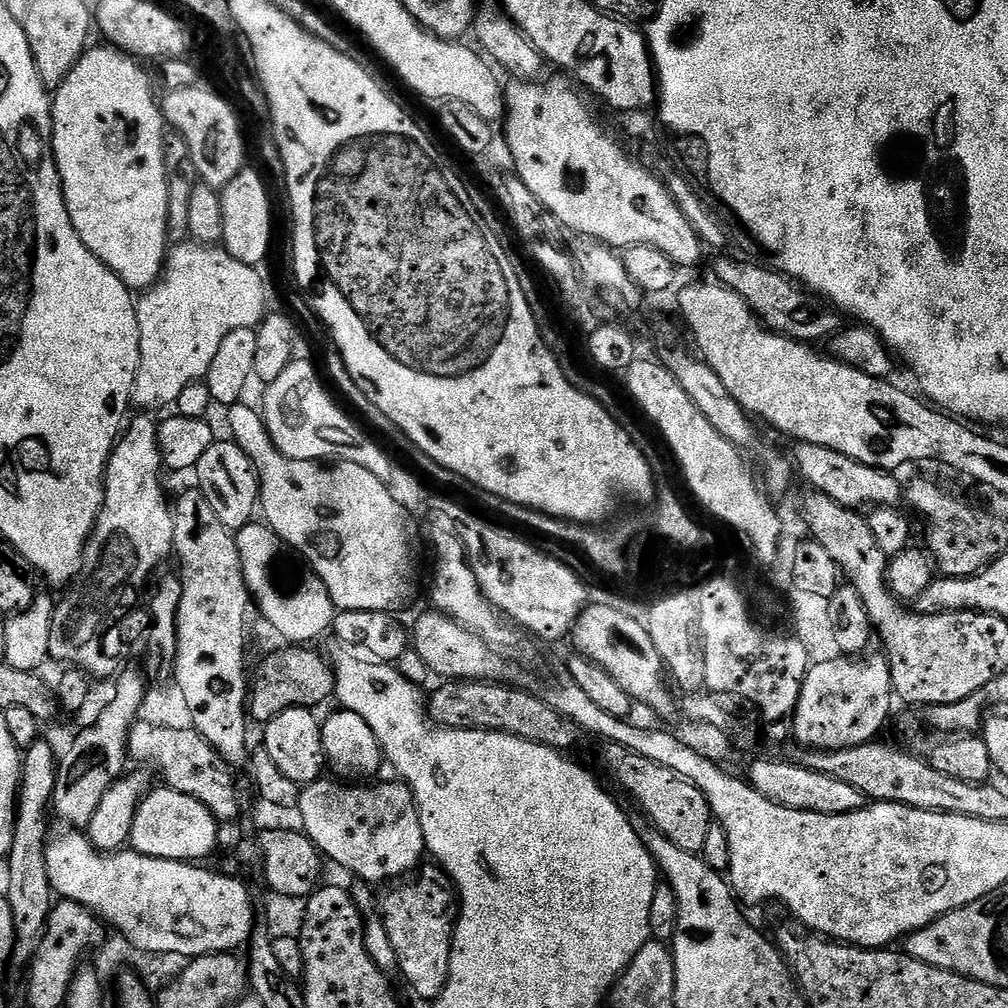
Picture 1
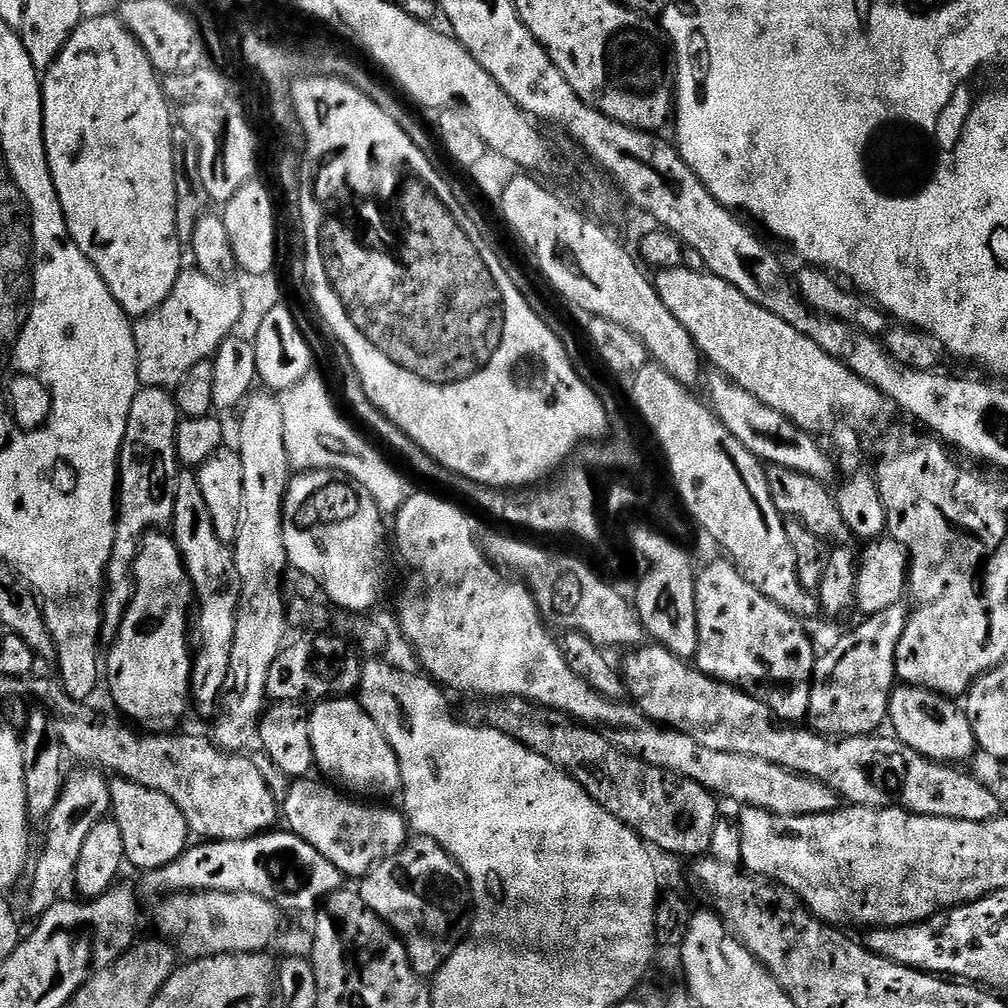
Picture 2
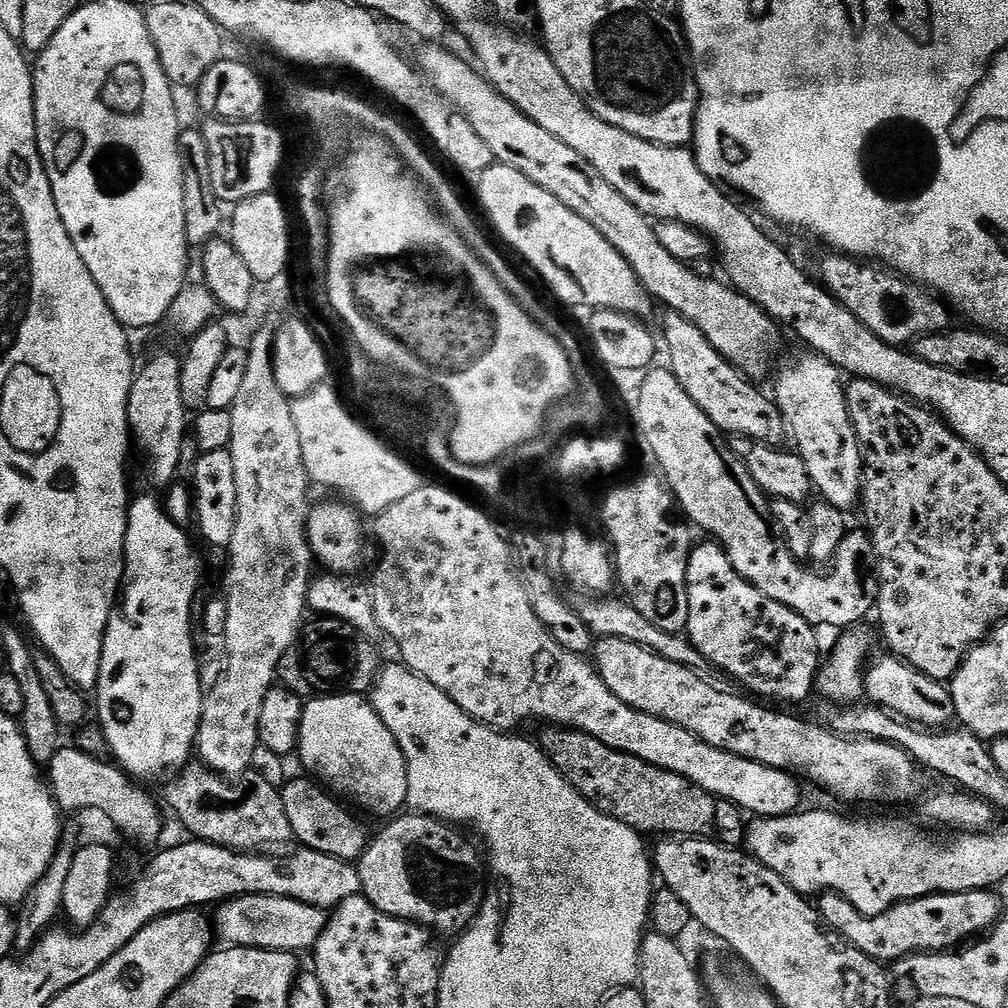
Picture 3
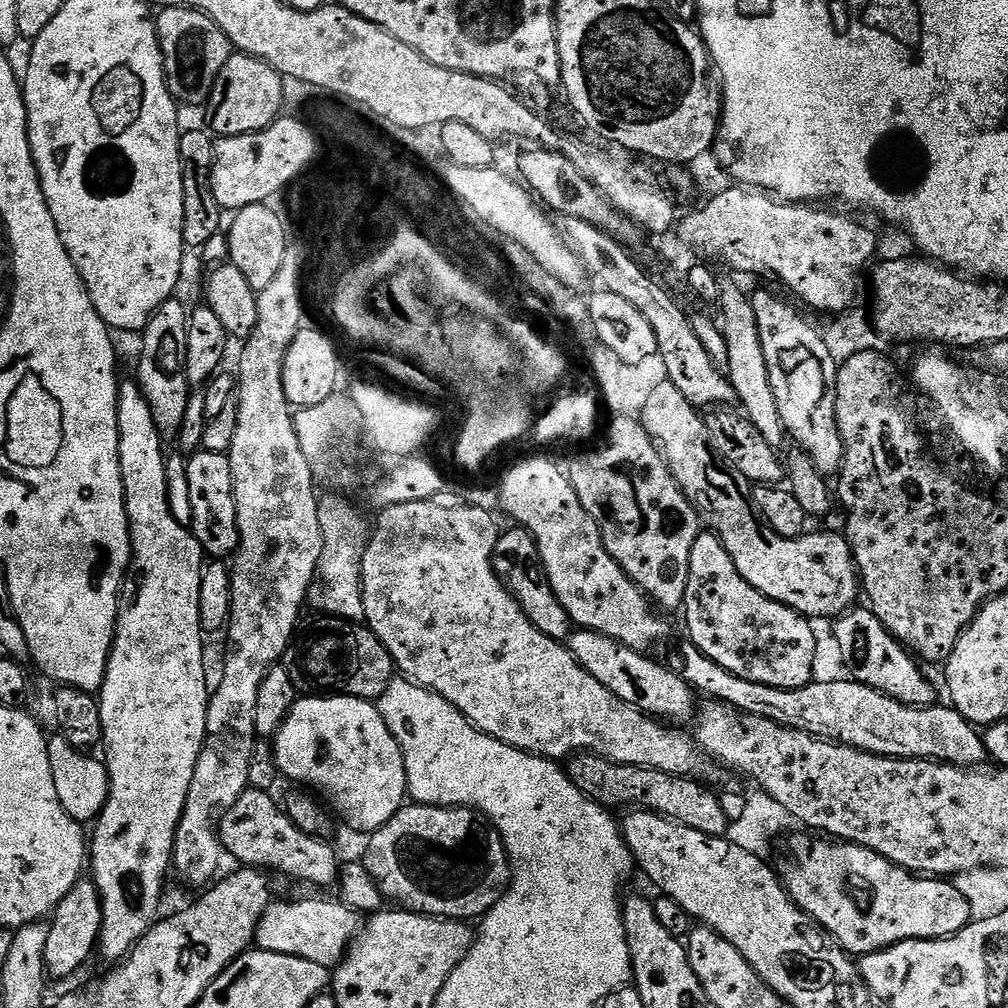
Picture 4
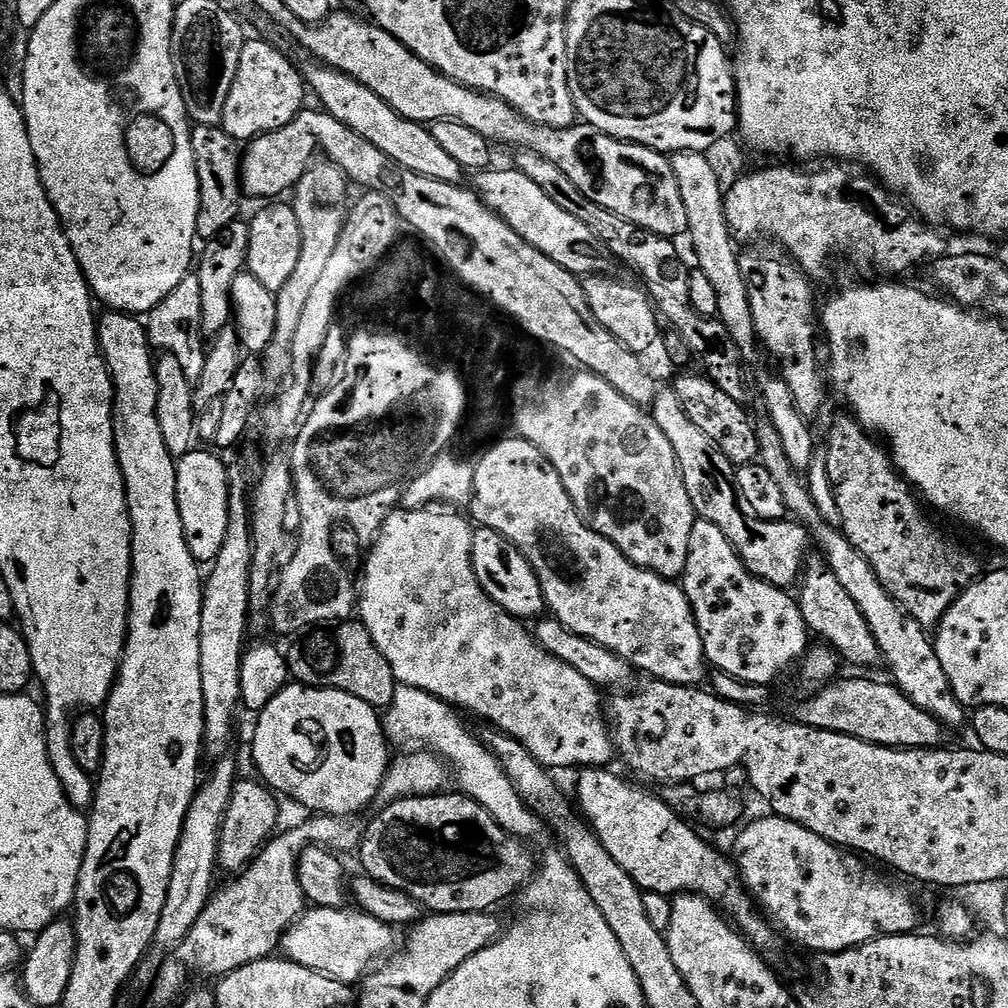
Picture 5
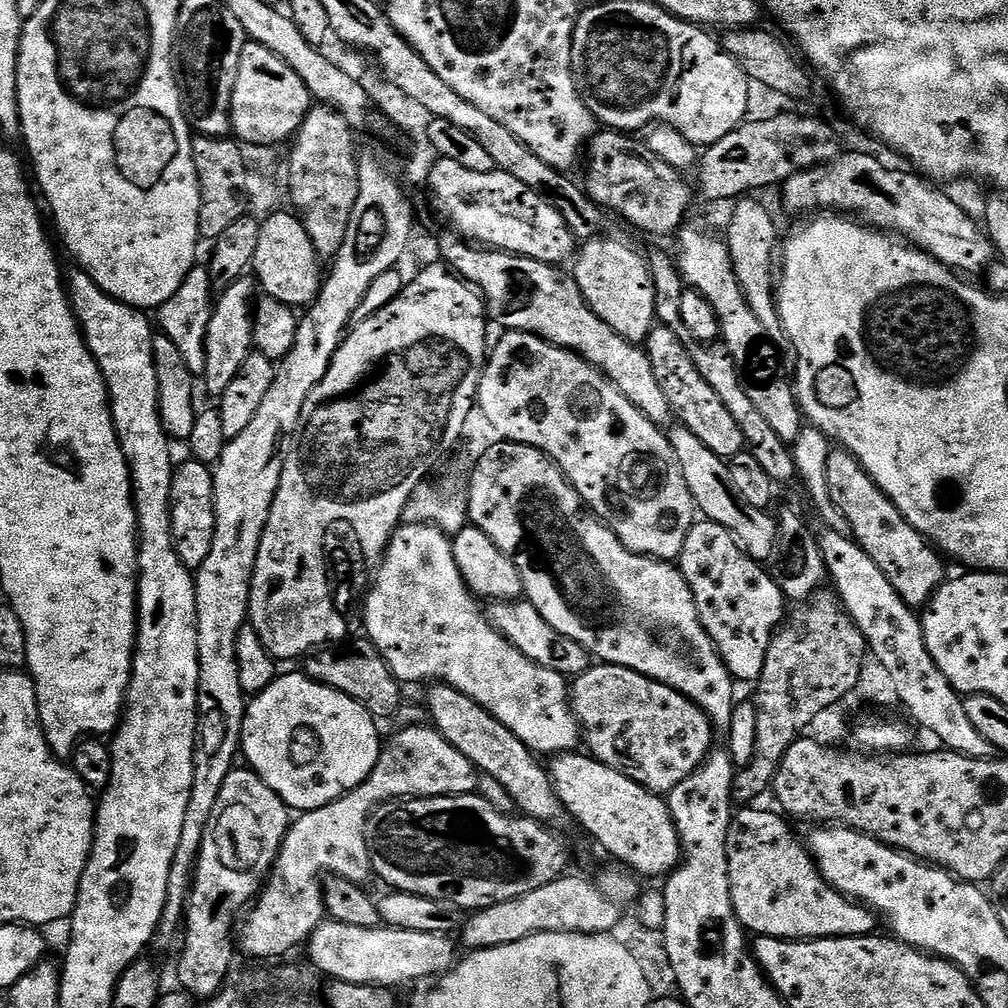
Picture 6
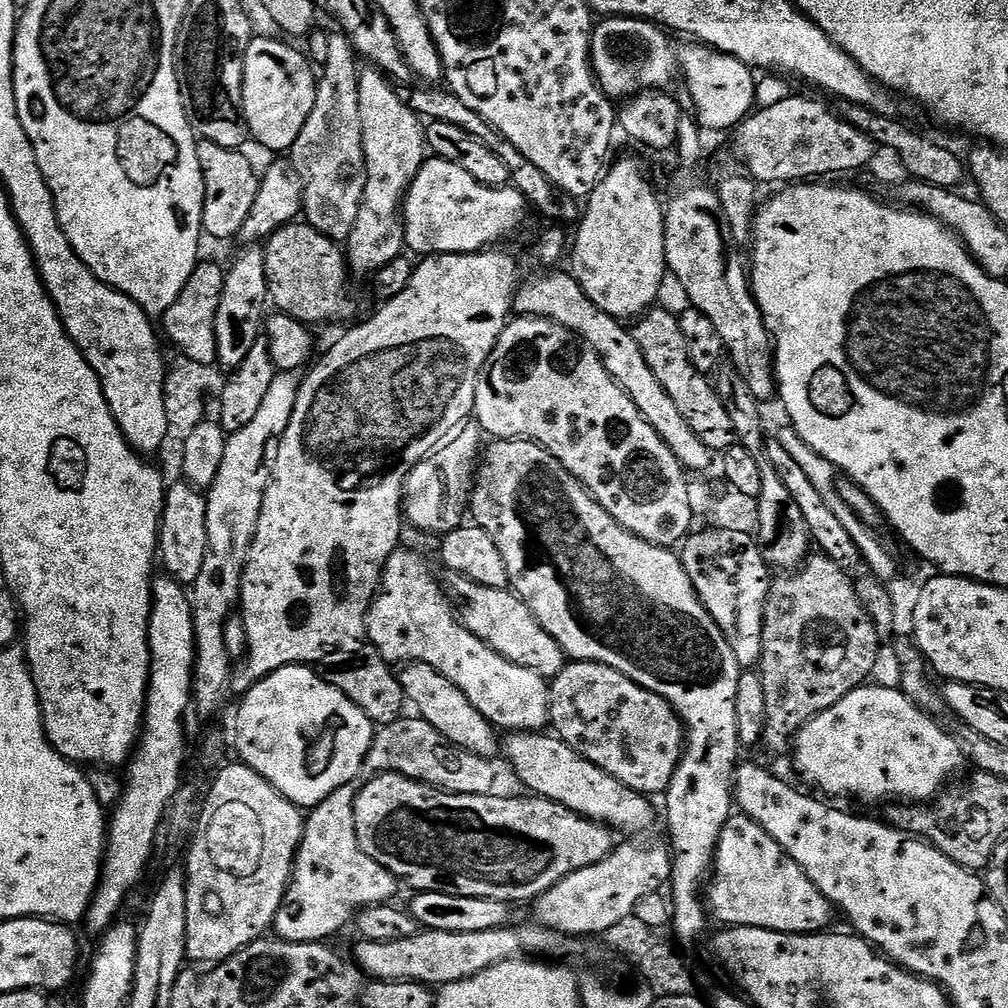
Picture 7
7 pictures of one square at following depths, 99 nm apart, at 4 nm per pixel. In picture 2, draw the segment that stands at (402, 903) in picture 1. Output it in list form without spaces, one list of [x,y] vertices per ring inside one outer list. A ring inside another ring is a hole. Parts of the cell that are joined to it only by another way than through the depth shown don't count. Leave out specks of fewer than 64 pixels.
[[[412,834],[397,852],[384,860],[376,861],[359,884],[362,902],[366,902],[366,906],[374,910],[374,914],[378,914],[378,918],[382,918],[382,922],[386,922],[404,943],[410,966],[414,966],[419,976],[435,978],[450,954],[454,954],[461,940],[465,939],[466,929],[470,924],[472,888],[468,885],[462,866],[458,866],[455,858],[442,846],[438,846],[434,838]]]

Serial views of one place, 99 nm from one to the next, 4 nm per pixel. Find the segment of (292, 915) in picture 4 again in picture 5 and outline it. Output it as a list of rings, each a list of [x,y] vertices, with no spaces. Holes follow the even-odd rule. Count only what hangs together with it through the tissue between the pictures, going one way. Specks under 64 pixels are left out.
[[[312,906],[284,933],[282,952],[287,959],[298,962],[298,966],[318,970],[318,974],[326,974],[343,984],[355,985],[363,981],[373,965],[383,961],[393,951],[392,932],[393,929],[378,922],[378,918],[348,906],[343,908]]]

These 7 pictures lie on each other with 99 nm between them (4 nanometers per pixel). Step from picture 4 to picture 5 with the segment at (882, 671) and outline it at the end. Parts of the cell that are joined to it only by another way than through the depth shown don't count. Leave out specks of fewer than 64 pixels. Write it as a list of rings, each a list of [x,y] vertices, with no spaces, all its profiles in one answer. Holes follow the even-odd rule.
[[[809,559],[805,563],[798,581],[799,588],[798,603],[809,633],[816,635],[817,632],[824,639],[821,641],[835,649],[845,665],[857,664],[860,668],[868,668],[871,664],[881,663],[878,642],[874,642],[874,634],[870,634],[870,626],[866,626],[866,618],[862,618],[862,610],[858,610],[854,598],[846,594],[842,582],[834,578],[823,559]]]

